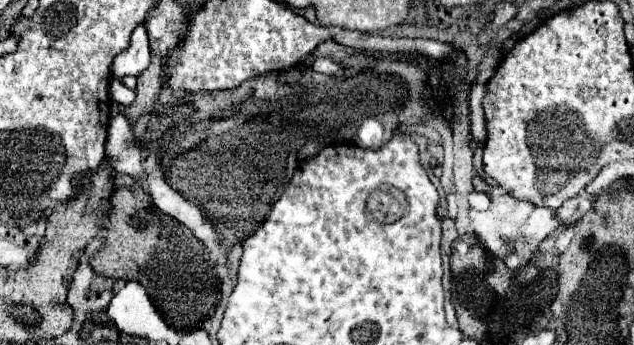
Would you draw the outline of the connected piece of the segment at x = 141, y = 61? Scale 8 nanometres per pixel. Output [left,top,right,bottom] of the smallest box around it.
[113,25,149,77]

